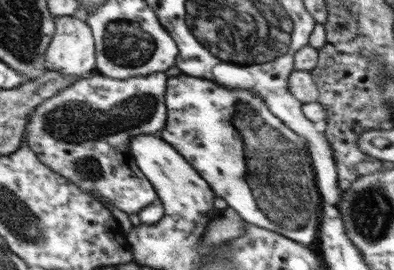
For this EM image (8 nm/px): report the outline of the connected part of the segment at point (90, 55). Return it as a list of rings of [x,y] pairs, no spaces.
[[[55,17],[55,32],[46,52],[51,70],[65,76],[85,76],[95,70],[93,29],[83,17]]]

